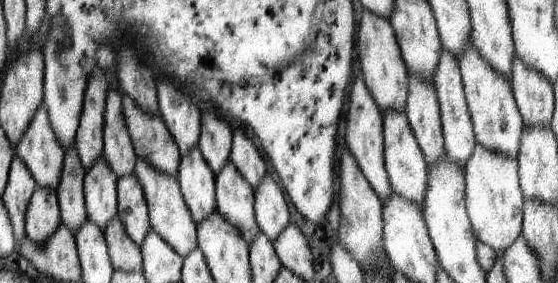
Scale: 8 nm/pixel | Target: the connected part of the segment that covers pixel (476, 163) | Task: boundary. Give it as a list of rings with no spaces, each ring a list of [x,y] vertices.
[[[477,144],[464,168],[465,205],[474,234],[479,242],[496,252],[504,252],[522,235],[524,197],[518,180],[518,161],[503,152]]]

